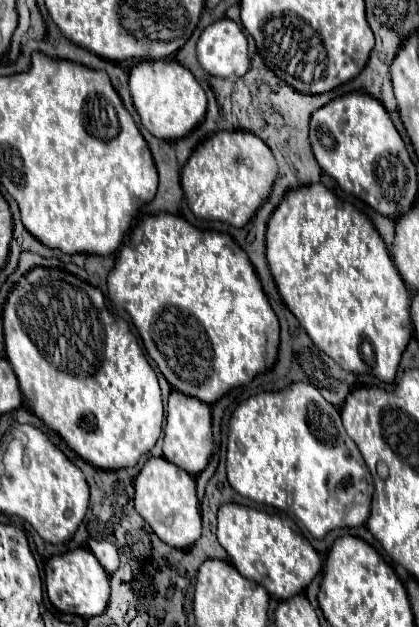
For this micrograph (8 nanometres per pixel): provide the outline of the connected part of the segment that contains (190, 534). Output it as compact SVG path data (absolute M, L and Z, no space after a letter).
M148 458L134 480L134 490L136 512L168 546L188 548L196 542L196 538L200 538L200 506L196 498L196 484L190 474L186 474L166 458Z

